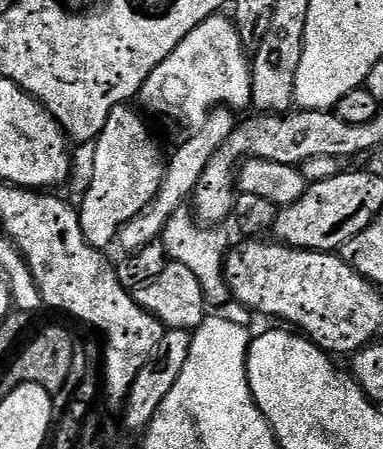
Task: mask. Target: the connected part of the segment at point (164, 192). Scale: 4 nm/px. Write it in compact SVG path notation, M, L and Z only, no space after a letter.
M214 108L206 118L206 122L202 122L200 127L189 135L192 137L173 154L172 161L170 159L167 161L156 196L136 217L126 221L119 232L118 244L124 247L125 253L137 252L142 246L161 239L161 232L167 220L178 208L183 207L192 193L196 191L198 182L202 178L202 170L206 170L210 158L218 154L222 142L226 142L226 138L230 138L230 134L236 129L238 120L237 117L232 116L235 115L231 108Z

